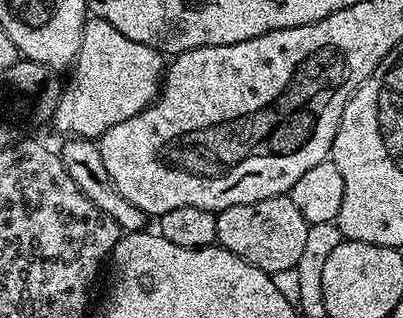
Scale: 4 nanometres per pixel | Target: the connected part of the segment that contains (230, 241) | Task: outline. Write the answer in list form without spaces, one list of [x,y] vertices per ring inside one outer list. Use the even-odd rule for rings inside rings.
[[[287,194],[261,198],[261,202],[245,202],[221,208],[215,221],[218,247],[237,254],[237,258],[269,273],[297,268],[309,233],[306,218],[301,210],[297,210],[297,206],[293,206],[290,195]]]

